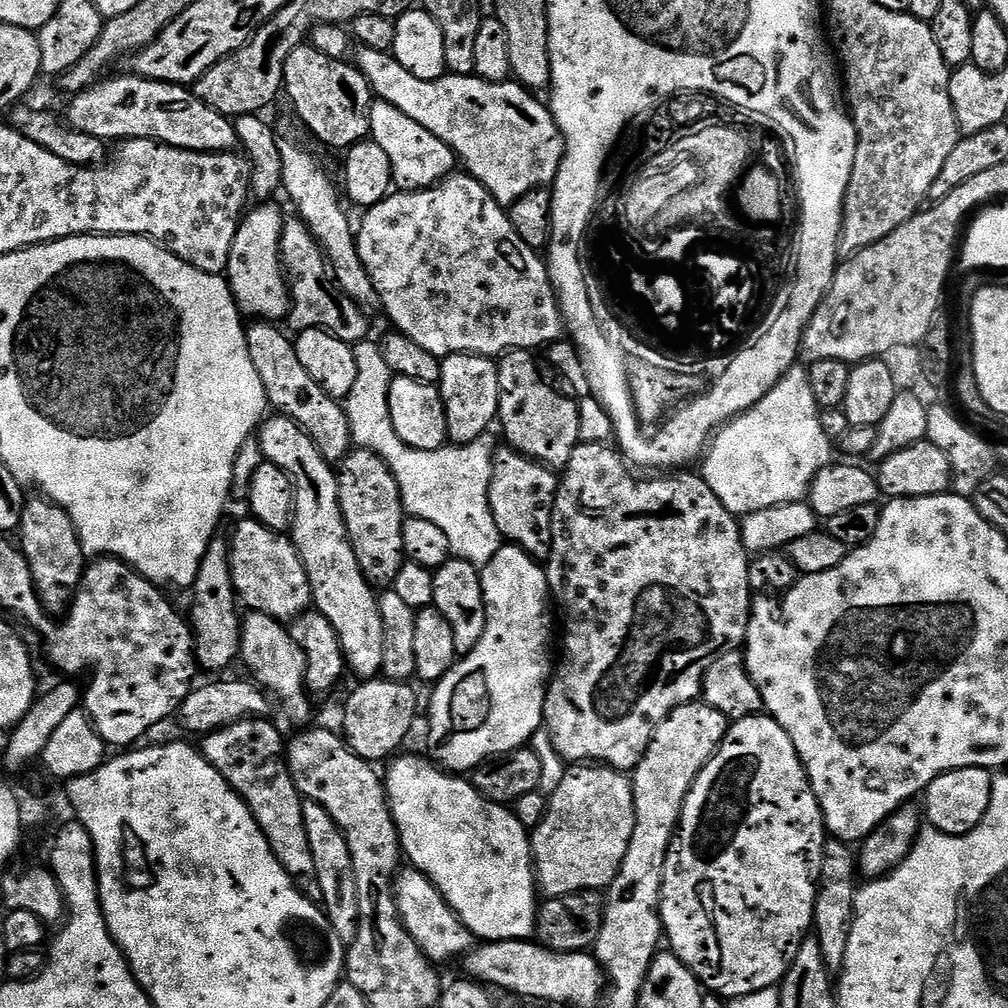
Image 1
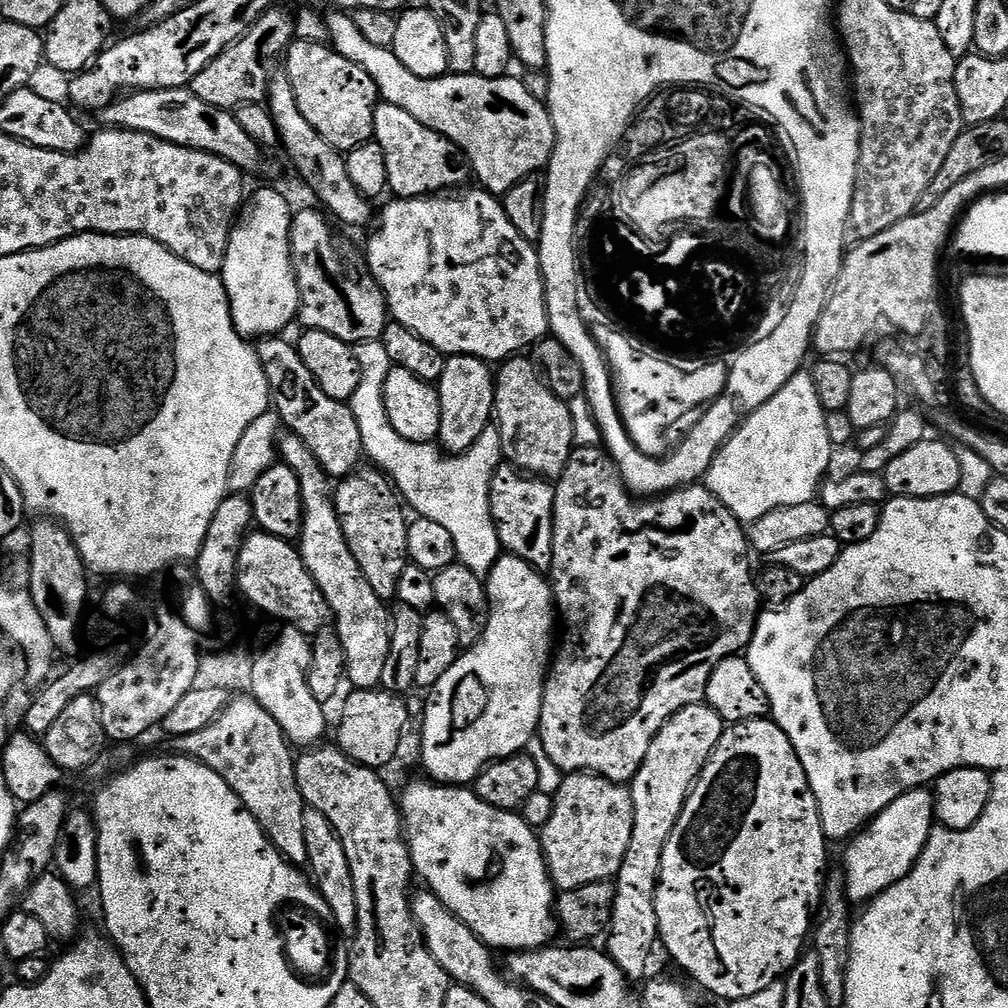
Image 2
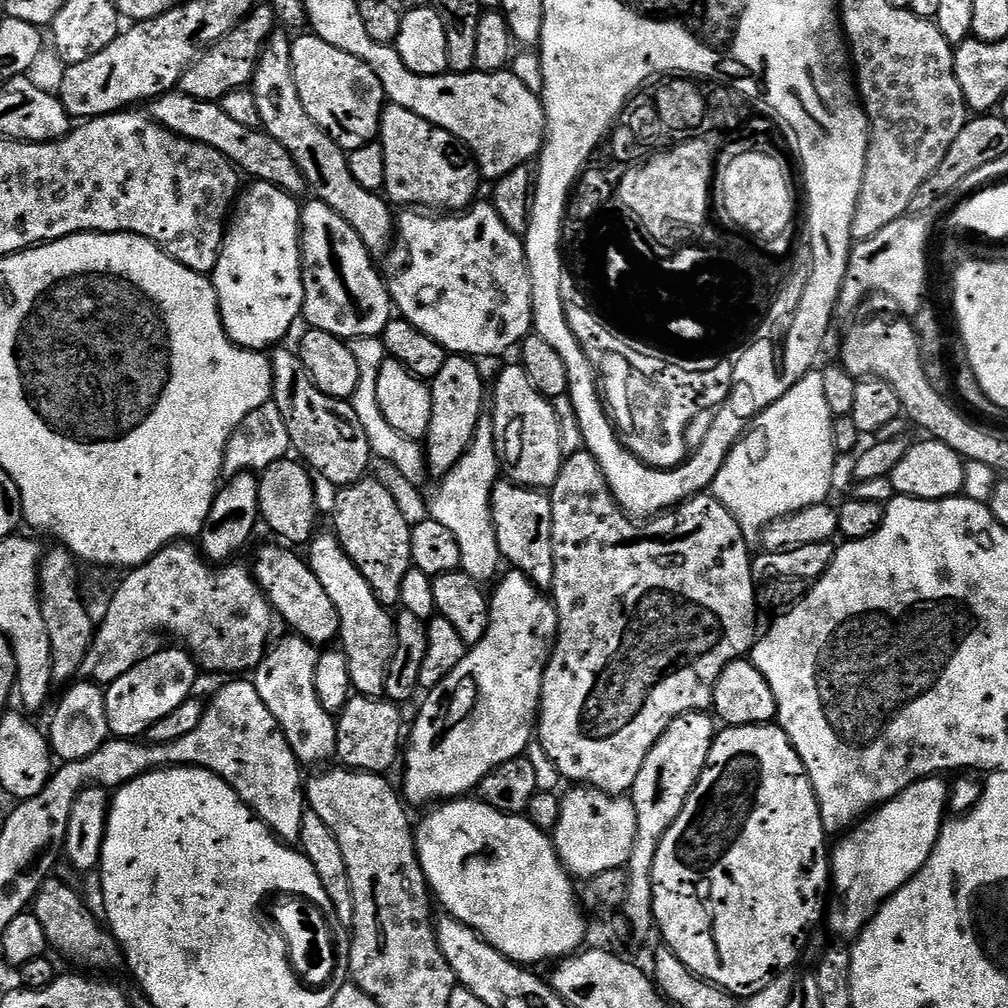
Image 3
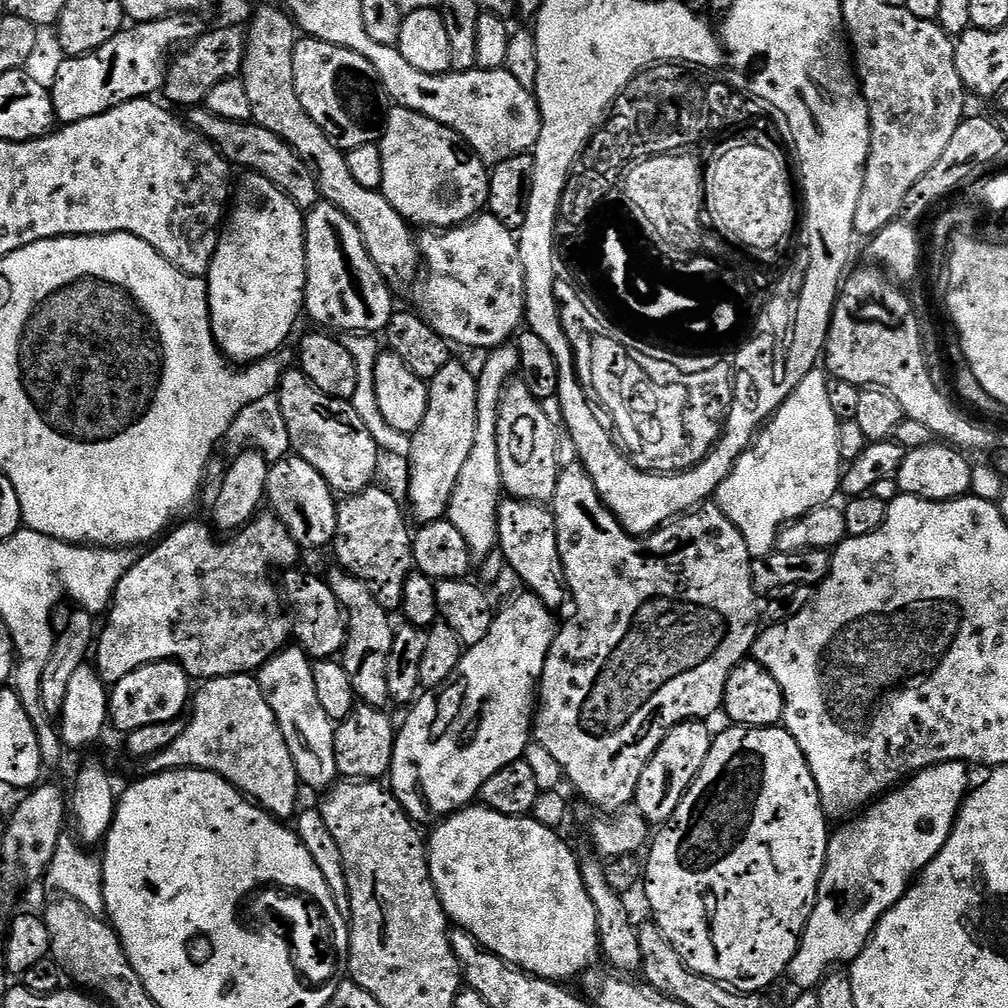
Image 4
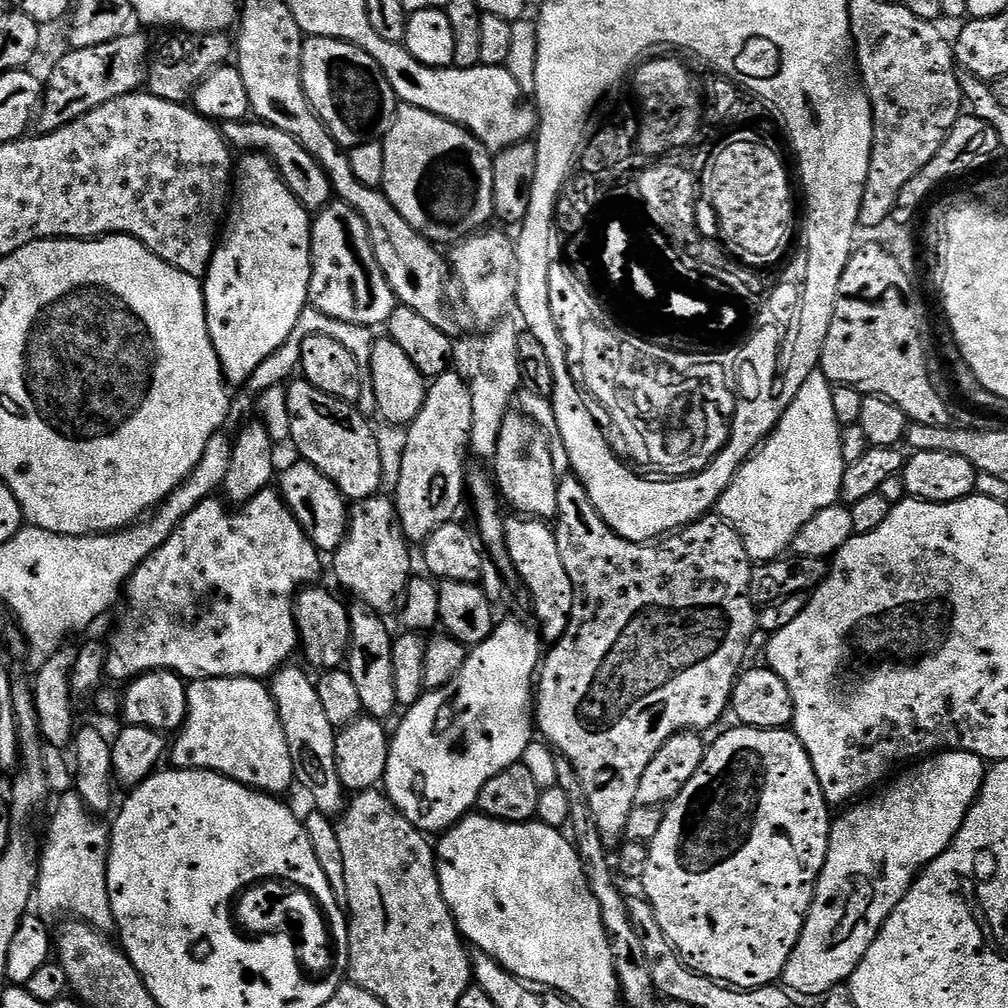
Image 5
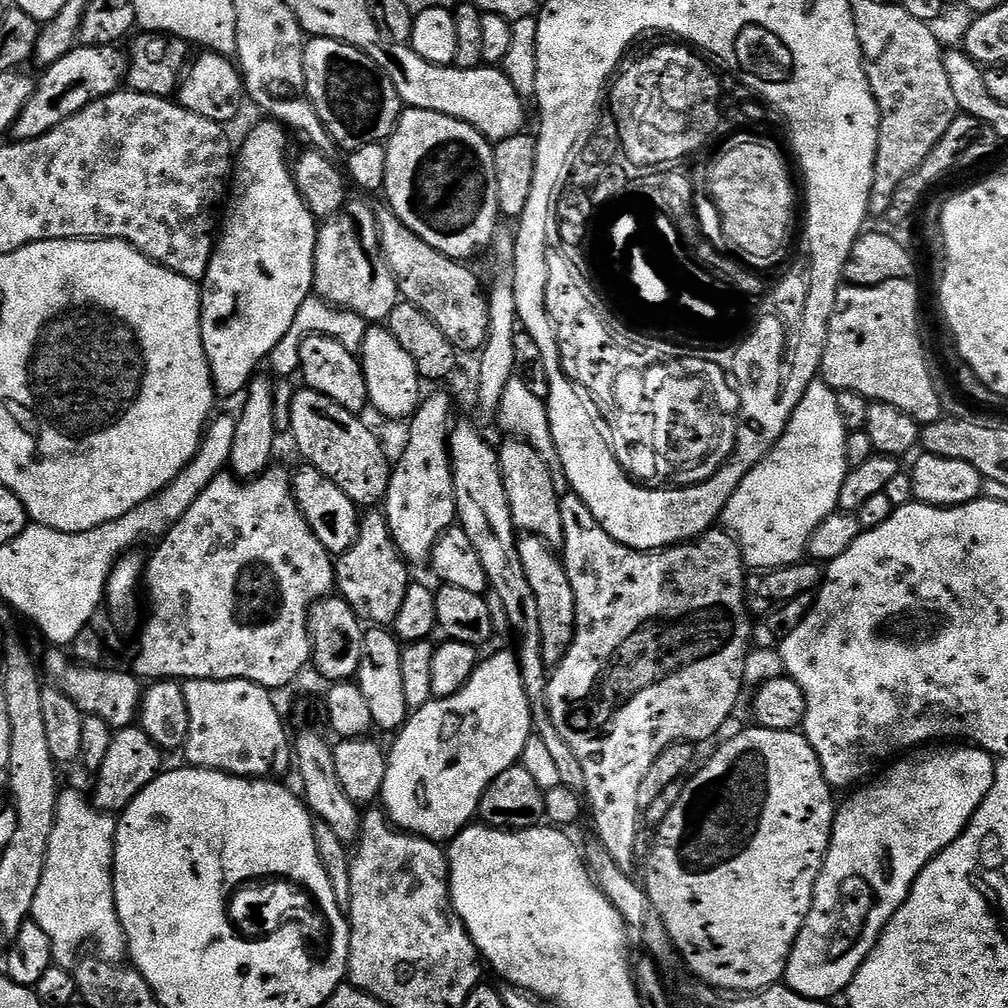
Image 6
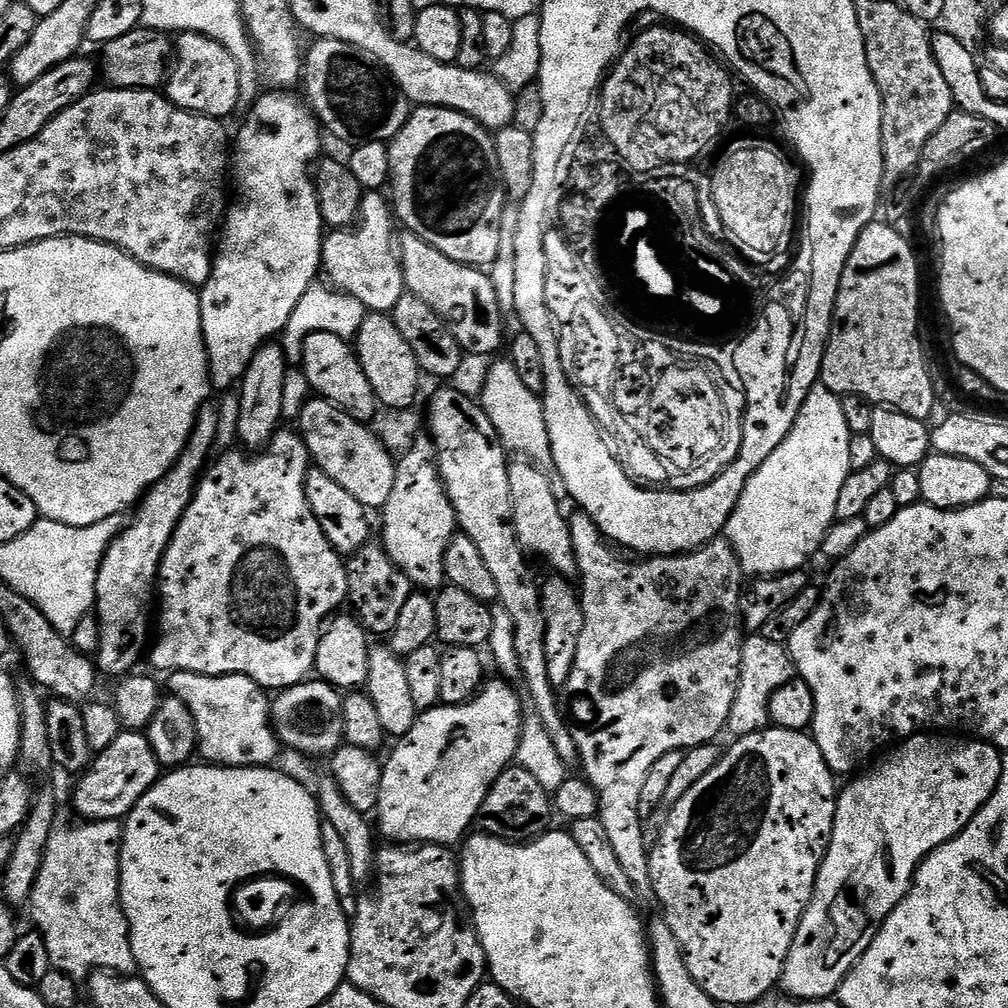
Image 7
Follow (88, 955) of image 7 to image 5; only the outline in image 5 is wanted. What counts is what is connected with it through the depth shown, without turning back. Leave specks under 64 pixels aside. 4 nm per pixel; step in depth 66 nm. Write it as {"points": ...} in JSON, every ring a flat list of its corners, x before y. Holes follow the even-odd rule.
{"points":[[69,790,66,793,62,793,60,795,57,795,55,797,54,802,55,801,56,801,56,805,54,805,52,808,52,817,50,817,48,820,48,837,45,835,42,840,42,851,40,852,40,877,38,878,38,882,36,883,36,895,34,897,35,907,37,907,37,906,40,907,41,910,39,909,39,911,41,913,44,913,44,912,68,912,68,913,64,913,64,914,71,914,77,920,85,920,87,922,87,924,91,924,93,928,98,928,101,930,108,930,108,928,111,929,113,927,114,921,112,919,112,911,110,910,110,894,108,893,108,846,110,843,109,825,107,823,103,824,103,822,100,821,103,819,101,819,101,817,99,815,97,815,97,813,91,812,91,810,89,810,89,808,87,808,86,805,84,805,84,803,82,802,82,798,79,796,79,794,77,794,77,792,75,790]]}

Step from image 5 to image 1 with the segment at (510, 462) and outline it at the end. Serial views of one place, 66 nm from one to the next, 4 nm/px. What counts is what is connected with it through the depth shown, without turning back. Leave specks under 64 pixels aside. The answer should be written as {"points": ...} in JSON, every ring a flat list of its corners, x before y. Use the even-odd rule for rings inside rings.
{"points":[[513,350,511,352,504,353,503,356,499,357,498,360,498,394,500,395,500,411,498,413,498,428,504,431,504,436,506,439,507,447,513,448,515,452,520,452,524,456,529,456,532,460,536,460,539,464,547,464,549,468,553,470,563,470,566,465,570,462,570,454,574,454,576,445,581,443,581,438,579,436,579,403,575,400,571,400,568,396,563,396,560,393,560,389,553,386,551,383,548,384,544,381,545,373,542,371,540,373,540,368,536,365,536,360,531,351,528,350]]}

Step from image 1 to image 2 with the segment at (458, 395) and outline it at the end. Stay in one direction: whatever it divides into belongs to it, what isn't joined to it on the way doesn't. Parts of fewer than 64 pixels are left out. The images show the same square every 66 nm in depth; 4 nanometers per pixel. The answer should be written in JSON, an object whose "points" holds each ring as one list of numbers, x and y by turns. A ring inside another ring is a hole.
{"points":[[450,356,445,359,442,378,438,381,440,394,440,435,438,444,445,453,464,452,470,446,474,446,474,442,478,442,482,430,486,430,486,426,493,423,496,407,496,381,493,369,488,368,491,367,485,361,479,360,477,356]]}

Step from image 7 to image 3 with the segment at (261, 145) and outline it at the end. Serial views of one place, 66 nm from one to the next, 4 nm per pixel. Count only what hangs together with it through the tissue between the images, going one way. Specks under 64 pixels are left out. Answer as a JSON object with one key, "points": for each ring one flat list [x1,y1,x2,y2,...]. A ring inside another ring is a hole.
{"points":[[258,180,249,185,245,192,243,189,239,193,230,213,224,244,220,247,220,257,210,279,216,288,216,301,220,307,224,332,233,344,249,350,268,350,283,341,280,339,295,326,296,320,298,324,304,310,304,283,300,265,301,205,297,197,273,184]]}

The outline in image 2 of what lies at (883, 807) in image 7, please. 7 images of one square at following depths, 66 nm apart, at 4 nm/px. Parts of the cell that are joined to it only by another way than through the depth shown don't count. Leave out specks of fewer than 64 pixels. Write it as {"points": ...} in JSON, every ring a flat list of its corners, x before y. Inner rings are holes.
{"points":[[927,787,915,788,909,792,904,792,898,798,894,798,894,802,890,802,890,806,886,806,886,810,882,810,876,815,871,824,851,837,846,844,848,849,844,852,844,865,842,865,844,887,848,890,849,901,867,902,872,900,904,878,916,865,926,842,930,838,935,819,933,793]]}

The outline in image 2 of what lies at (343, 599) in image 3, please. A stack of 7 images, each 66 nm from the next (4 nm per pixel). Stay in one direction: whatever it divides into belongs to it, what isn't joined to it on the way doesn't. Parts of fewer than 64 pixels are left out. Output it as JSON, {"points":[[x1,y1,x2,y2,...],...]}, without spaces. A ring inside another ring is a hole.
{"points":[[291,434,279,437,278,456,283,463,290,466,290,470,294,470,300,483,304,525,300,531,298,551,304,559,306,570,310,570,318,590,322,590,326,598,329,613,334,614,334,631,342,642,347,683,352,683,351,687,356,690,380,688,382,669,386,666,386,654,390,654,392,637,389,609,385,601,380,600,374,590,370,590,370,582,362,578,362,570,358,570,358,562,354,562,350,546,346,546,346,538,342,534,342,526,336,513,334,488,318,458,310,454,302,438]]}

